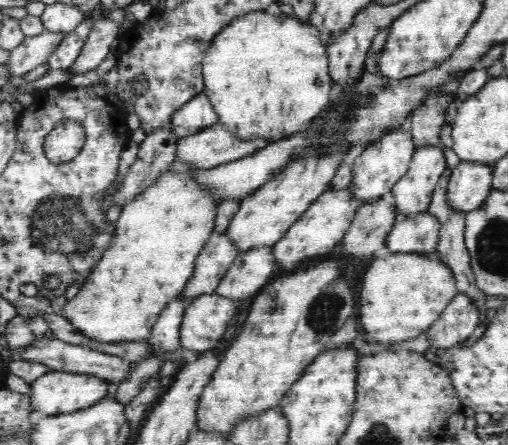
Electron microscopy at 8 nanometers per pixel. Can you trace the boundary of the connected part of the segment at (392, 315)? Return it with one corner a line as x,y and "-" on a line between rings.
386,252
375,257
363,275
359,297
359,321
373,347
386,345
403,349
407,341
426,333
440,313
457,295
452,271
441,261
438,253

